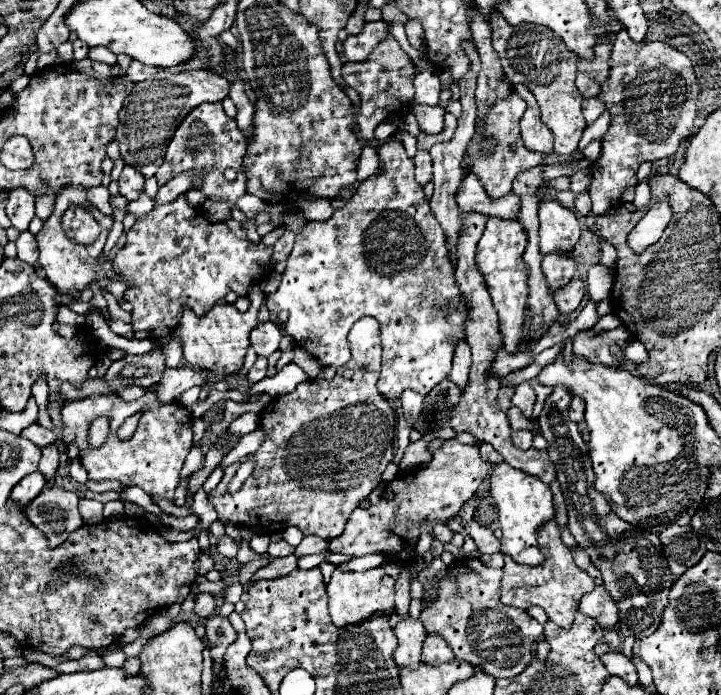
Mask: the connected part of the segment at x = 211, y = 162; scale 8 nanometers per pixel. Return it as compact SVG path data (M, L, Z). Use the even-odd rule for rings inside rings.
M204 102L196 106L176 128L176 134L168 142L164 162L156 172L156 180L162 186L184 172L204 172L202 182L196 190L214 202L226 202L230 208L236 208L236 202L246 194L246 174L242 170L246 148L248 140L238 130L236 120L224 114L222 104Z

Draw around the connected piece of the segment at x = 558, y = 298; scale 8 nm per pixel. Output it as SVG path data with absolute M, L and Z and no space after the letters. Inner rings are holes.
M572 278L570 284L558 288L558 290L554 292L554 302L556 302L560 314L570 314L570 312L574 312L574 310L578 308L580 300L584 298L584 294L586 294L584 282L582 282L580 278Z

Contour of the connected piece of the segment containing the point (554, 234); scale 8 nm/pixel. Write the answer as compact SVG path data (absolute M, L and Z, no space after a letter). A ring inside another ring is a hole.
M546 192L538 206L540 216L540 252L570 252L580 238L580 226L568 208L552 200Z

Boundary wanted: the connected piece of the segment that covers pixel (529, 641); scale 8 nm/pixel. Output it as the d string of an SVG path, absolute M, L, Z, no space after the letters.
M478 558L474 566L472 560L456 562L428 590L422 590L420 620L426 632L436 632L448 640L458 660L480 666L494 678L514 678L530 664L532 644L542 636L542 624L528 616L526 610L500 604L500 580L502 570L488 568Z

